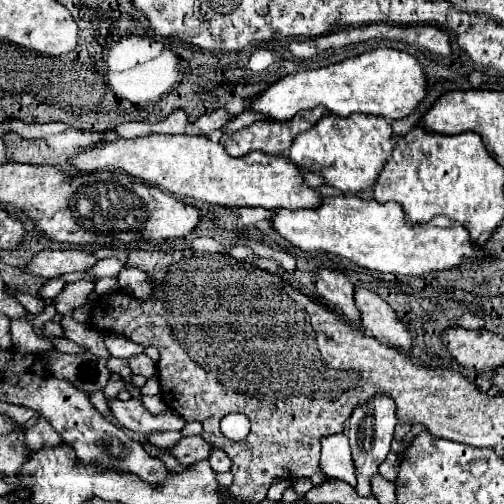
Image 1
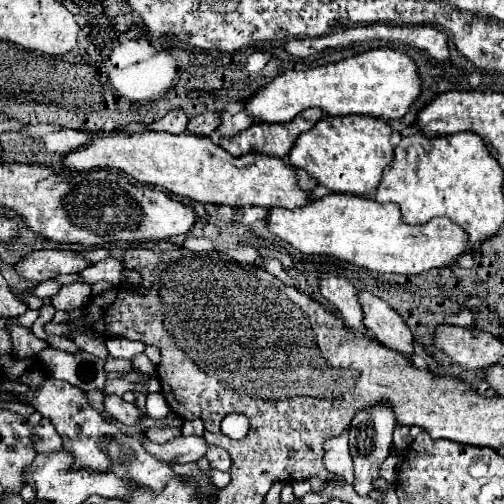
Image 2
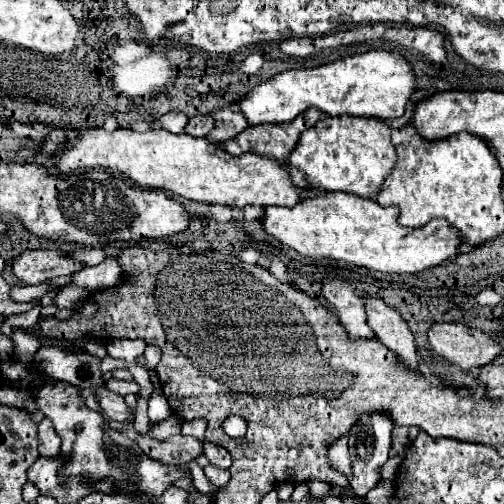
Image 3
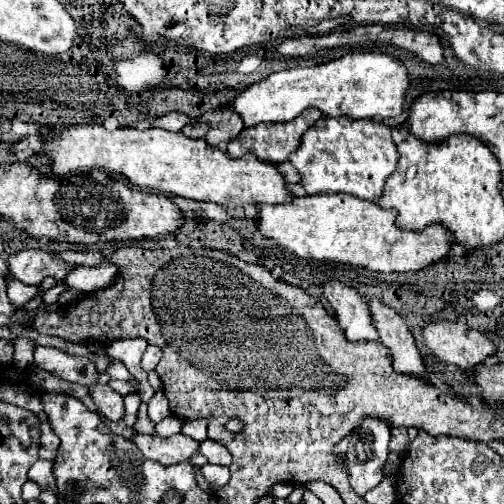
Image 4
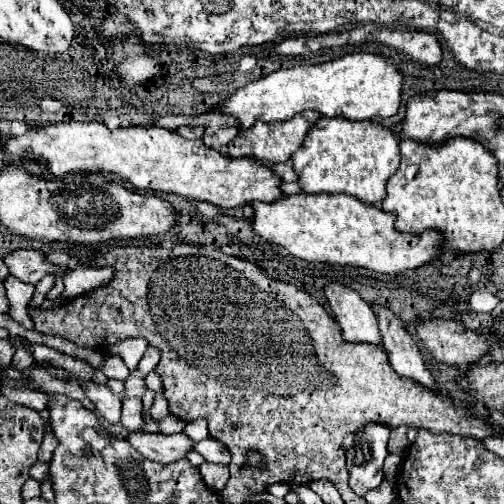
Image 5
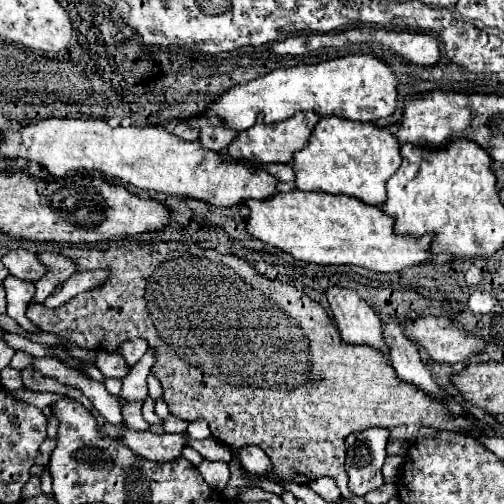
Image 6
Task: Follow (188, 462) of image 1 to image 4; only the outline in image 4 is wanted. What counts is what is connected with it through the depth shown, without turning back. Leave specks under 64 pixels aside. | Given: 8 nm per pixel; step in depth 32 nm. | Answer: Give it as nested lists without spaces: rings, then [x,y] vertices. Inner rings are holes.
[[[136,434],[134,444],[142,450],[142,454],[150,460],[156,460],[160,464],[180,464],[180,462],[190,462],[194,454],[198,454],[200,442],[184,436],[184,434],[174,434],[170,438],[158,438],[150,434]]]

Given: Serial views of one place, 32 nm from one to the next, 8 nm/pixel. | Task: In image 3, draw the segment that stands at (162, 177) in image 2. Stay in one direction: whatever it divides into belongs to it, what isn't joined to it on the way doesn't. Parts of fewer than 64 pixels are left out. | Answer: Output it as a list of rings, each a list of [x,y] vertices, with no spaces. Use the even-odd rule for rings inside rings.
[[[88,128],[74,132],[78,134],[78,140],[58,152],[58,172],[90,168],[116,170],[144,188],[162,188],[174,196],[204,204],[226,204],[232,208],[244,208],[248,204],[292,208],[302,202],[300,190],[292,184],[290,172],[286,170],[284,162],[256,154],[234,158],[218,144],[212,144],[208,138],[172,134],[166,130],[106,132],[104,128]]]

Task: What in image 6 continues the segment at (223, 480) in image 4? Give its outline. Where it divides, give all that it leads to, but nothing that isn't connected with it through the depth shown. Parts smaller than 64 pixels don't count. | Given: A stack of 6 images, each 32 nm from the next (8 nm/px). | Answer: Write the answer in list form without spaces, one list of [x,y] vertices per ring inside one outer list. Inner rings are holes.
[[[204,460],[198,471],[202,474],[202,478],[206,480],[206,484],[214,490],[222,492],[230,479],[230,469],[228,463],[225,462],[208,462]]]

